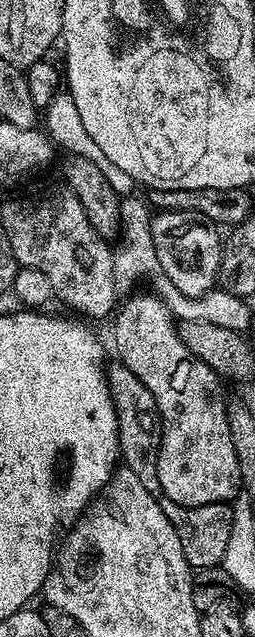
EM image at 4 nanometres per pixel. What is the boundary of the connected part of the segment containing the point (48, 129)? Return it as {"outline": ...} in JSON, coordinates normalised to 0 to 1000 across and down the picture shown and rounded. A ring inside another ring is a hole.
{"outline":[[[231,144],[227,151],[196,160],[173,177],[173,196],[176,190],[173,203],[200,223],[231,235],[263,234],[263,242],[361,250],[361,256],[376,256],[376,262],[392,262],[392,268],[408,268],[424,287],[439,287],[439,294],[475,311],[478,359],[486,361],[486,372],[494,366],[494,380],[467,391],[455,391],[463,411],[447,419],[447,447],[467,457],[510,457],[494,454],[518,452],[537,444],[541,435],[569,432],[573,414],[596,410],[596,386],[588,383],[592,323],[561,311],[557,317],[541,309],[494,309],[522,297],[533,297],[533,286],[498,272],[471,268],[471,262],[455,262],[455,256],[439,256],[439,250],[424,250],[424,243],[408,243],[408,237],[392,237],[380,224],[361,224],[361,212],[345,212],[345,204],[329,201],[329,193],[314,188],[314,174],[298,174],[298,162],[275,154],[271,144]]]}

